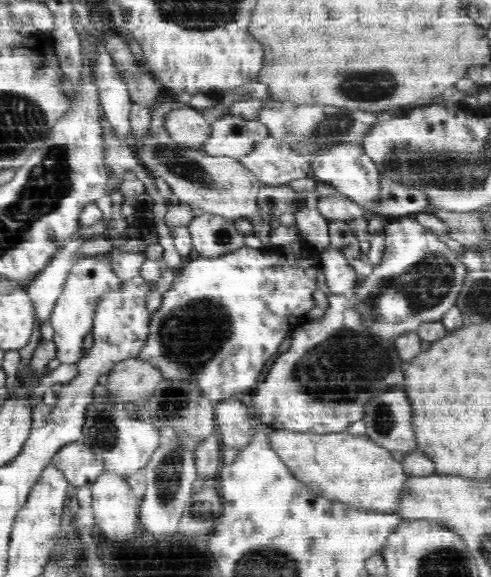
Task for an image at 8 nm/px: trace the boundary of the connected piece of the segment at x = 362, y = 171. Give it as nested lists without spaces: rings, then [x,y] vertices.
[[[337,144],[317,152],[311,162],[311,168],[317,182],[332,185],[338,193],[346,195],[355,205],[362,207],[365,216],[368,218],[380,216],[386,226],[389,219],[379,212],[382,200],[382,176],[377,164],[367,154],[364,154],[362,144]]]

